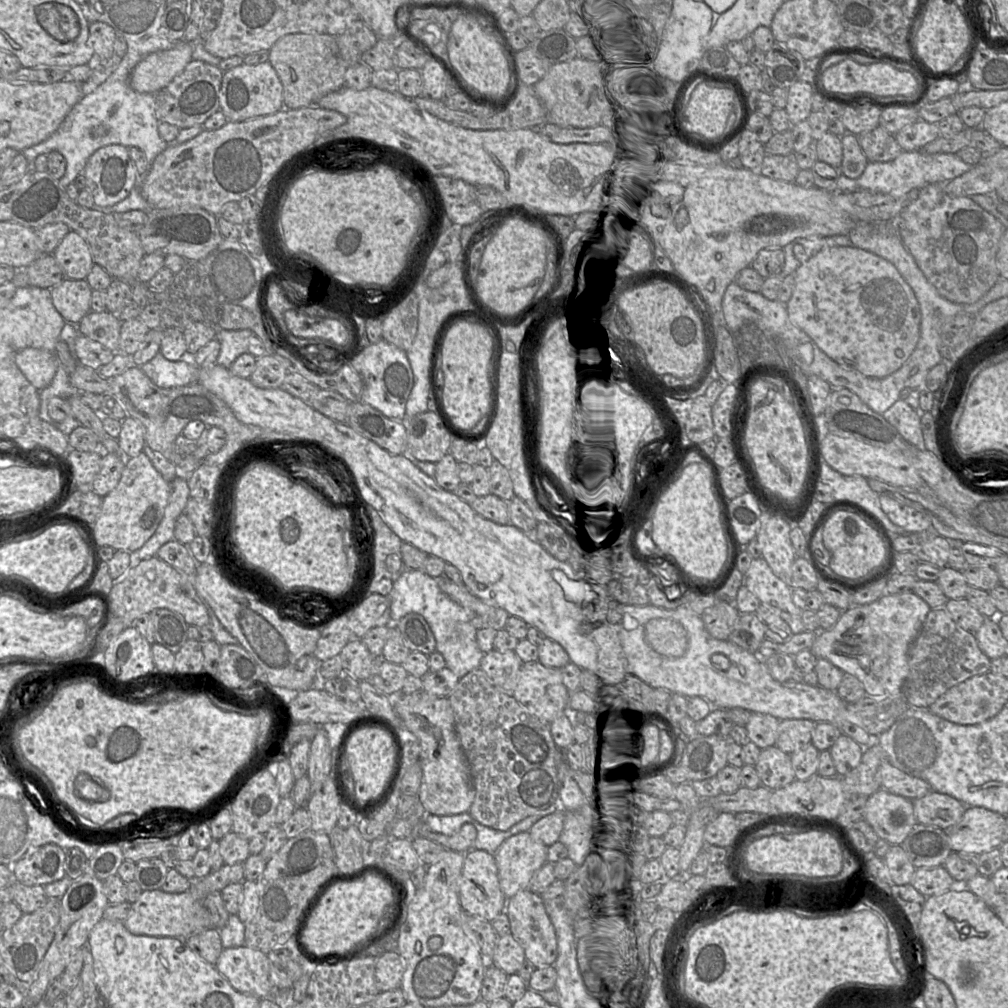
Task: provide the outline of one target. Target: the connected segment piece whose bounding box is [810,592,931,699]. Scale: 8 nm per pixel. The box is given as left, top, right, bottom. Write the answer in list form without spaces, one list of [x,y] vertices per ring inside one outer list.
[[[908,592],[885,594],[872,603],[841,611],[841,616],[832,628],[817,632],[810,651],[817,658],[829,661],[844,674],[857,678],[868,697],[902,698],[902,687],[909,673],[908,649],[919,634],[927,614],[931,611],[929,605],[913,592]]]

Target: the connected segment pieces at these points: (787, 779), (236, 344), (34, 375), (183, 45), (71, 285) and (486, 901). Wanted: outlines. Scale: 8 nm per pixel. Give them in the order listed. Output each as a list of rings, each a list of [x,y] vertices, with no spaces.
[[[775,745],[761,749],[754,767],[761,780],[761,786],[768,789],[779,789],[795,780],[790,754]]]
[[[218,329],[216,340],[220,344],[220,352],[216,364],[229,369],[240,355],[248,353],[253,337],[257,336],[250,330]]]
[[[36,348],[17,351],[13,361],[27,380],[39,391],[51,384],[59,367],[53,352]]]
[[[179,42],[169,50],[151,53],[132,70],[129,84],[139,93],[156,94],[167,87],[193,59],[193,43]]]
[[[64,278],[50,291],[54,307],[69,324],[77,325],[91,311],[93,290],[86,280]]]
[[[472,849],[465,853],[459,881],[459,901],[464,912],[492,921],[504,912],[504,896],[494,854]]]

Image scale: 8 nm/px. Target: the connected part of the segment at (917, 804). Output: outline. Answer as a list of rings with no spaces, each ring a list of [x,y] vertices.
[[[930,792],[912,802],[917,824],[942,830],[954,826],[967,808],[957,799],[938,792]]]

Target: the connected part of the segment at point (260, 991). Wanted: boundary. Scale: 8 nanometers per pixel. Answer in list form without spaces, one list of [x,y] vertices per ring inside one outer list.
[[[246,945],[224,948],[214,967],[241,993],[260,999],[273,998],[278,993],[270,980],[269,956],[260,950]]]

